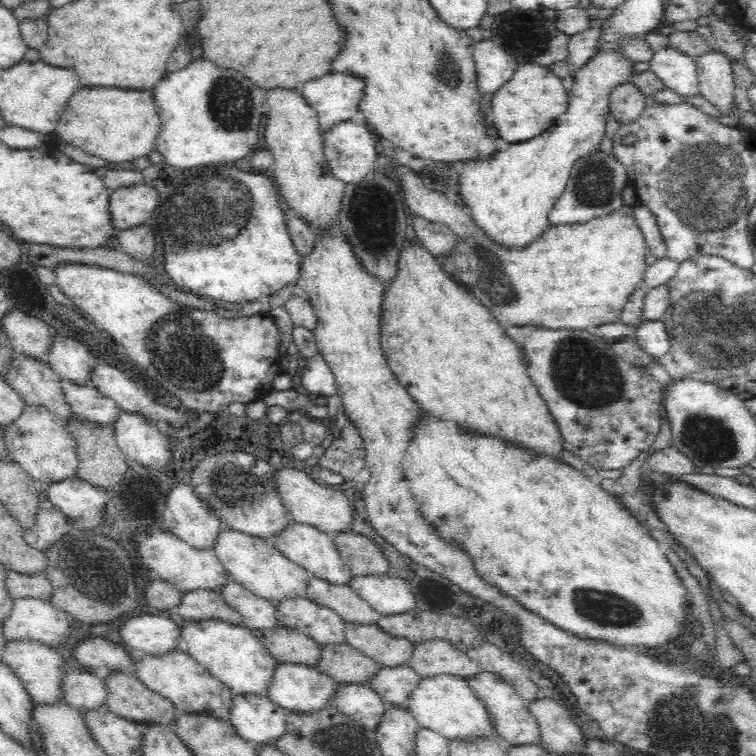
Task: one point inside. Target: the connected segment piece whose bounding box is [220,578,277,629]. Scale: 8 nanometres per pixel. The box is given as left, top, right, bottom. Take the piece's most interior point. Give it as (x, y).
(257, 612)

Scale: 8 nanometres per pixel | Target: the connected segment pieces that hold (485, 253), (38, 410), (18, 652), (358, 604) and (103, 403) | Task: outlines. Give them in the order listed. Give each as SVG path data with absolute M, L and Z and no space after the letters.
M623 204L620 208L613 210L610 214L591 218L586 222L563 224L563 225L550 225L546 228L546 232L532 244L522 248L522 250L508 250L502 248L499 244L492 242L484 234L480 234L476 240L466 240L461 242L458 240L458 246L454 250L452 257L446 256L439 260L440 265L446 269L446 271L452 271L452 277L456 281L461 282L468 290L476 295L476 298L488 306L488 310L494 314L494 318L498 318L501 326L506 331L508 327L545 327L551 330L592 330L598 326L613 324L619 321L622 312L625 310L625 305L630 301L633 296L641 287L644 286L644 272L648 268L646 264L645 255L648 255L648 245L646 245L646 239L644 239L644 233L638 226L634 216L634 209L632 205Z
M25 405L23 411L12 422L3 425L3 435L9 458L17 462L34 480L48 484L72 475L76 476L76 442L71 432L64 427L64 421L56 418L46 406Z
M5 639L1 648L1 660L12 669L32 701L51 703L62 699L59 676L68 667L68 663L56 652L56 649L36 640Z
M311 576L307 582L305 597L330 607L346 622L376 623L380 616L346 583L331 583Z
M61 379L61 387L72 413L86 420L113 424L118 412L114 400L104 396L92 384Z

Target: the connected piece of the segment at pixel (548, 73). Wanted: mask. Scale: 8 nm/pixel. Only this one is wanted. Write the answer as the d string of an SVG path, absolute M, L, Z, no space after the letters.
M536 62L518 65L514 76L493 94L491 120L503 145L530 140L552 128L568 110L568 82L554 74L549 67Z

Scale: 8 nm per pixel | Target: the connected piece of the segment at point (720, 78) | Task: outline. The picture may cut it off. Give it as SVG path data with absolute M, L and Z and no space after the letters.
M712 44L712 50L695 56L694 60L697 68L700 94L702 97L716 106L716 109L724 114L735 112L739 115L741 111L739 111L736 107L732 62L729 56L725 52L720 51L718 48L714 49Z

